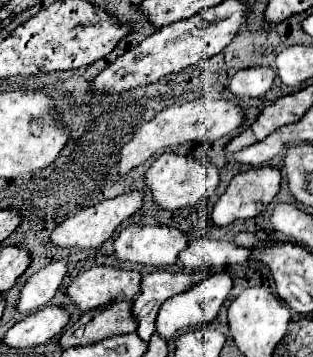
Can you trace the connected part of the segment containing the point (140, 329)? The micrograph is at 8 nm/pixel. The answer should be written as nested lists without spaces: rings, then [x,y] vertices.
[[[153,271],[141,279],[141,293],[133,299],[131,315],[137,321],[137,335],[143,341],[155,333],[155,317],[163,301],[187,291],[193,283],[205,277],[203,271]]]

